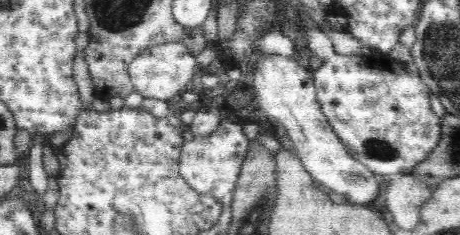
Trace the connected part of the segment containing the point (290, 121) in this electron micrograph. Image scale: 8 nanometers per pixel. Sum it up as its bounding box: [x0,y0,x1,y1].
[253,56,381,206]

